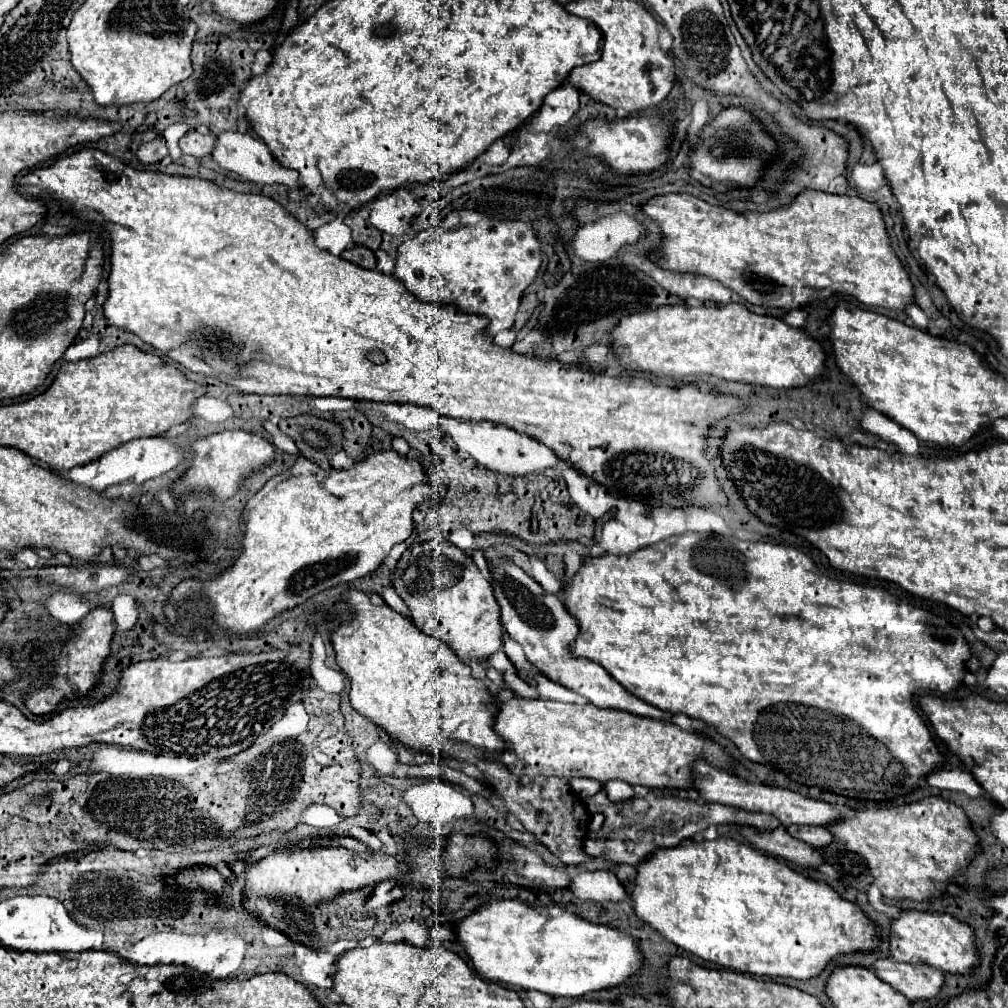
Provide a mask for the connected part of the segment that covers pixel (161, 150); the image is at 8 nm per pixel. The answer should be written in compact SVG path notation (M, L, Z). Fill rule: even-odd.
M162 136L142 144L136 152L136 156L140 158L142 164L154 164L154 162L160 162L162 158L168 156L168 148L166 148L166 140Z

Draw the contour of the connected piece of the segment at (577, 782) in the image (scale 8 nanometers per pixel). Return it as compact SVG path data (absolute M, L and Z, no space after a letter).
M573 778L569 783L573 792L582 799L594 796L601 789L601 783L594 779Z

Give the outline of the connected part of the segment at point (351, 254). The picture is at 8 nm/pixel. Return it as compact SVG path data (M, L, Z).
M352 246L346 252L342 252L342 258L346 258L352 264L358 264L368 270L376 270L376 256L368 246Z

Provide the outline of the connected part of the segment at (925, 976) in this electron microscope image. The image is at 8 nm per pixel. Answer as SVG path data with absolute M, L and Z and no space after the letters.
M878 958L874 964L876 976L904 994L908 1000L932 998L942 986L942 972L928 964L896 962L892 958Z

